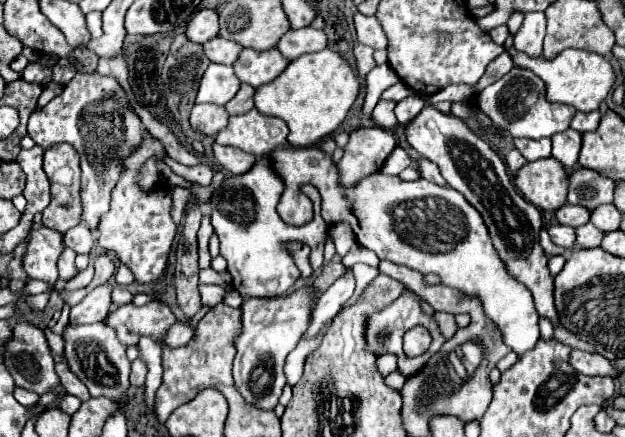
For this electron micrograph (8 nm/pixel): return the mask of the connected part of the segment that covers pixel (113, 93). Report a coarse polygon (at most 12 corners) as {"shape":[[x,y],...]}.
{"shape":[[78,73],[32,113],[88,175],[88,229],[110,209],[144,125],[114,77]]}

